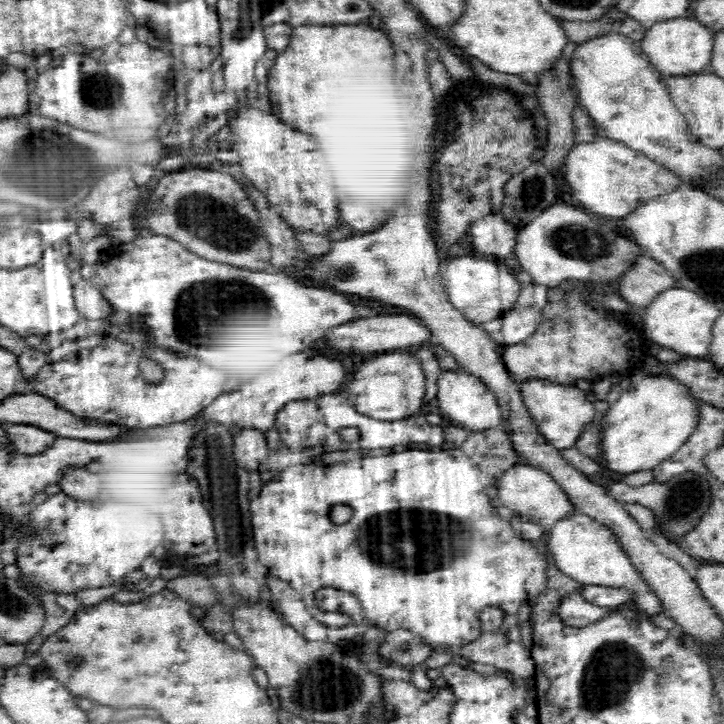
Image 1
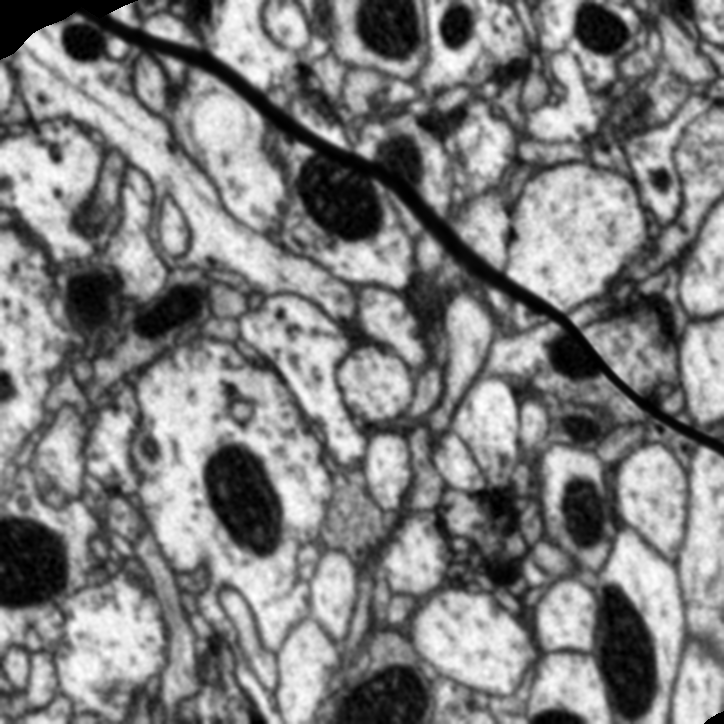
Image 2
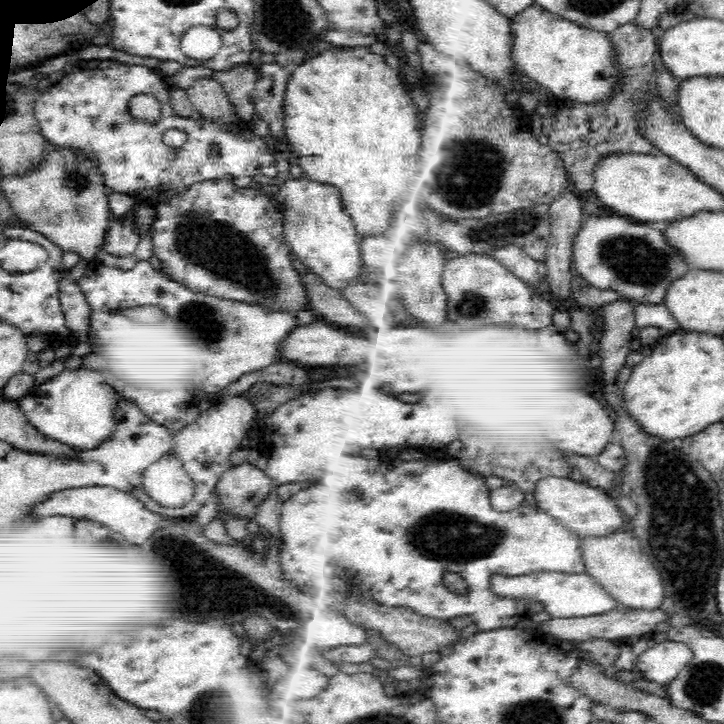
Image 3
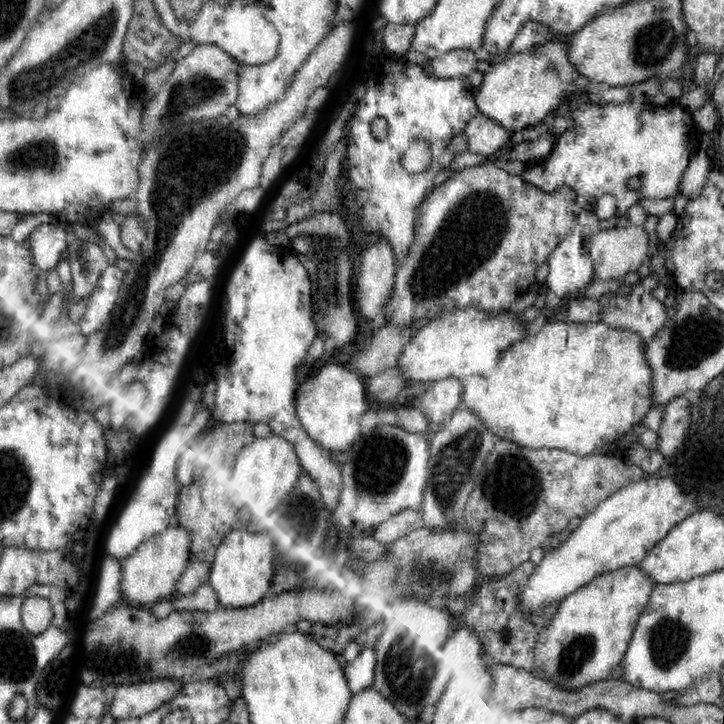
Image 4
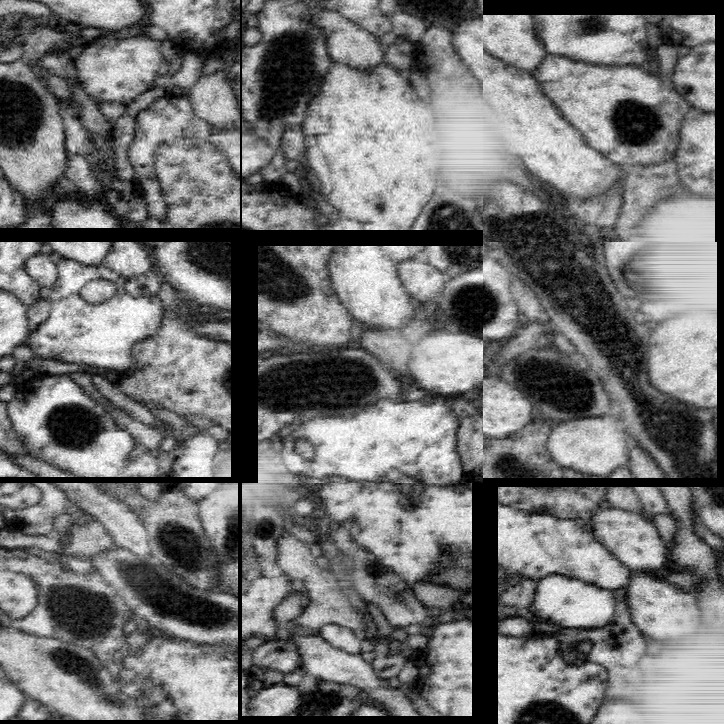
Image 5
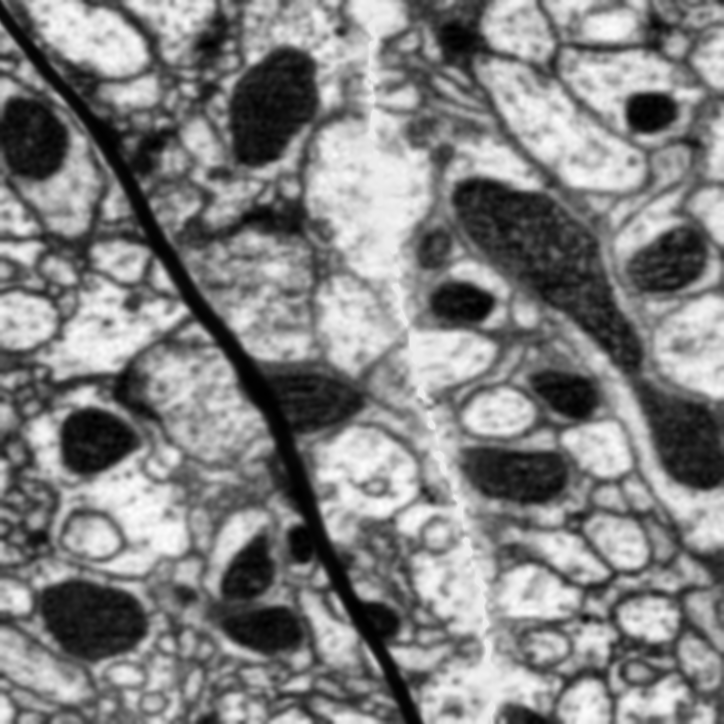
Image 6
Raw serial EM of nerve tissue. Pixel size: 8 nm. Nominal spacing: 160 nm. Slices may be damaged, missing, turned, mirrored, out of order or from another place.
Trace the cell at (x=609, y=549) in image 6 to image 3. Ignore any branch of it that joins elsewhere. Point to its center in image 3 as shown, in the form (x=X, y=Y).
(x=587, y=510)

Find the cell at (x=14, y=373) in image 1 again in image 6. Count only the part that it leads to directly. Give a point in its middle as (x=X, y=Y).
(x=17, y=321)

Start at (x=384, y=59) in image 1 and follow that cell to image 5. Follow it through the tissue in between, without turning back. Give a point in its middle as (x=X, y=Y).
(x=372, y=142)

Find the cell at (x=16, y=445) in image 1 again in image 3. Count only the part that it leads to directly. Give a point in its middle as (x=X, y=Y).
(x=4, y=423)

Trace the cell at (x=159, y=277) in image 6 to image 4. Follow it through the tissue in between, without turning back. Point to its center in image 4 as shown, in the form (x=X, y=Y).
(x=484, y=136)

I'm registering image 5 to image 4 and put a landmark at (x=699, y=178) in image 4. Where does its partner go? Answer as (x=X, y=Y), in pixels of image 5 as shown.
(x=132, y=31)

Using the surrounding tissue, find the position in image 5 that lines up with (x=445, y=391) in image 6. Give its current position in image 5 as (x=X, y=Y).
(x=480, y=395)

